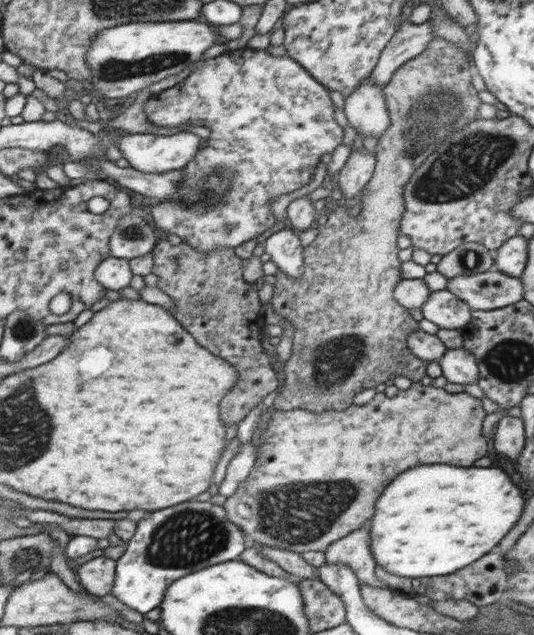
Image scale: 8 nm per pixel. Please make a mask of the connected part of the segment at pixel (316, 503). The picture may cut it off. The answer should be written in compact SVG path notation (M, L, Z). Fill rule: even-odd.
M414 382L408 390L400 390L398 395L393 398L388 398L385 393L376 393L371 403L363 406L351 405L350 408L343 410L331 409L323 413L313 413L307 409L276 410L270 424L263 430L261 448L256 452L256 461L252 472L235 493L226 497L226 502L222 506L225 508L229 522L233 522L242 531L249 534L258 546L277 547L299 554L308 550L325 552L329 544L361 528L365 524L365 520L369 520L373 516L377 496L383 492L387 482L391 482L397 476L397 472L401 474L401 472L409 470L409 466L413 468L417 464L451 464L458 467L471 467L475 460L483 458L489 450L488 440L483 437L483 431L481 431L487 416L487 412L482 408L481 399L468 393L449 393L444 388L434 388L432 385L423 386L419 382Z

